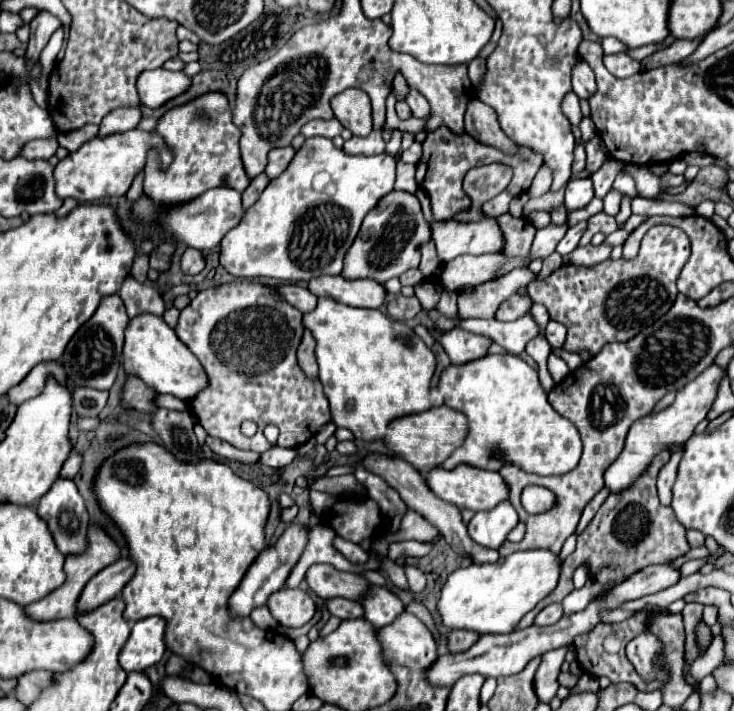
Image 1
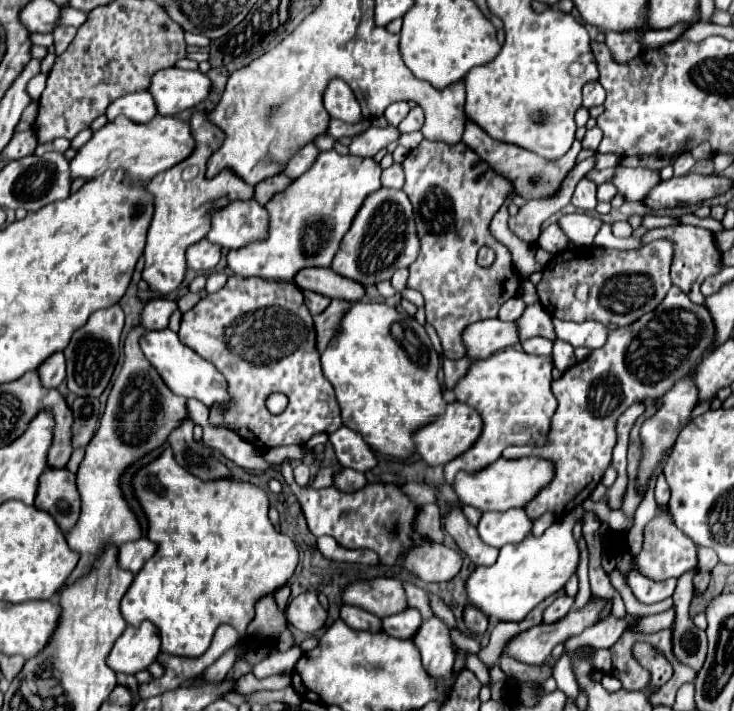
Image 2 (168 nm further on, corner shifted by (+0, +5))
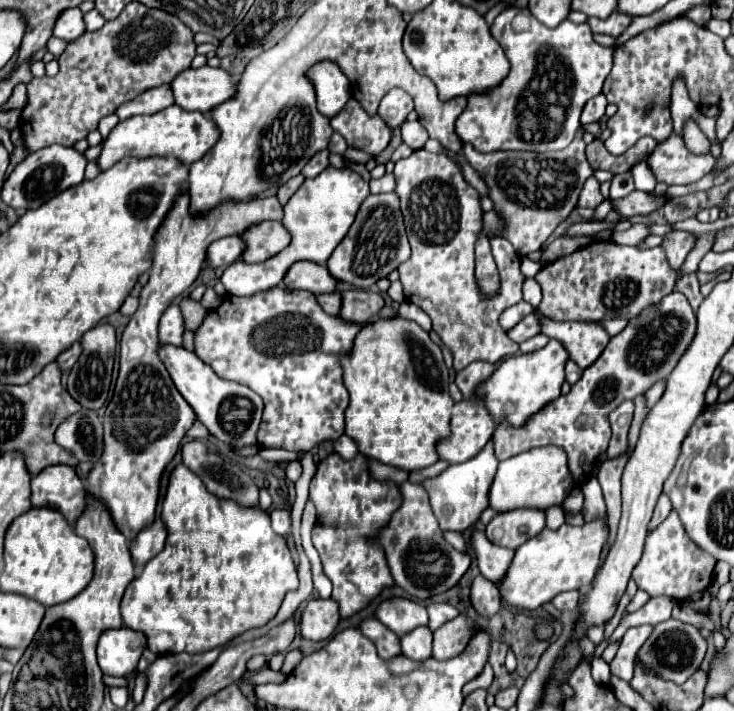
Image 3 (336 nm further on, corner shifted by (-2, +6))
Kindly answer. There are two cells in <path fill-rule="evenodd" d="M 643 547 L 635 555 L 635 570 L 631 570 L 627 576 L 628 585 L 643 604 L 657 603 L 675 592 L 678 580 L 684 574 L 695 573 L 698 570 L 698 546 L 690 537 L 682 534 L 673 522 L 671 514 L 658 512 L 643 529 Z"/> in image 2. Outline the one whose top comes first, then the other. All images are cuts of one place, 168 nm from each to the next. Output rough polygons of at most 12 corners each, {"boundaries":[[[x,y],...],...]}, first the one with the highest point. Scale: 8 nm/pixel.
{"boundaries":[[[671,514],[643,529],[635,570],[654,582],[698,570],[698,546]],[[631,570],[626,576],[643,604],[672,597],[674,578],[654,582]]]}

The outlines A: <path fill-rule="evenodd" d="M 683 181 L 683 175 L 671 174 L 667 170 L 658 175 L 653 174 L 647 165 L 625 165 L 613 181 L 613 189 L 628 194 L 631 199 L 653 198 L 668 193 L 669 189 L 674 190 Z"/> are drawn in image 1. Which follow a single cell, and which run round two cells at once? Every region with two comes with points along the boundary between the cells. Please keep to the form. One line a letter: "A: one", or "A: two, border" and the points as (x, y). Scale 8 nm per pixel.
A: two, border (623, 170), (632, 178), (640, 196)

